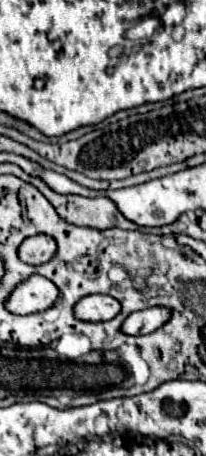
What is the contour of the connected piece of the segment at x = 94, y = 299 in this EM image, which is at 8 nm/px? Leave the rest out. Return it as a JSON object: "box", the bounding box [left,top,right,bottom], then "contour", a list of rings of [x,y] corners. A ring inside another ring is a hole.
{"box":[74,295,120,321],"contour":[[[86,295],[74,305],[74,317],[80,321],[108,321],[120,313],[120,303],[108,295]]]}

